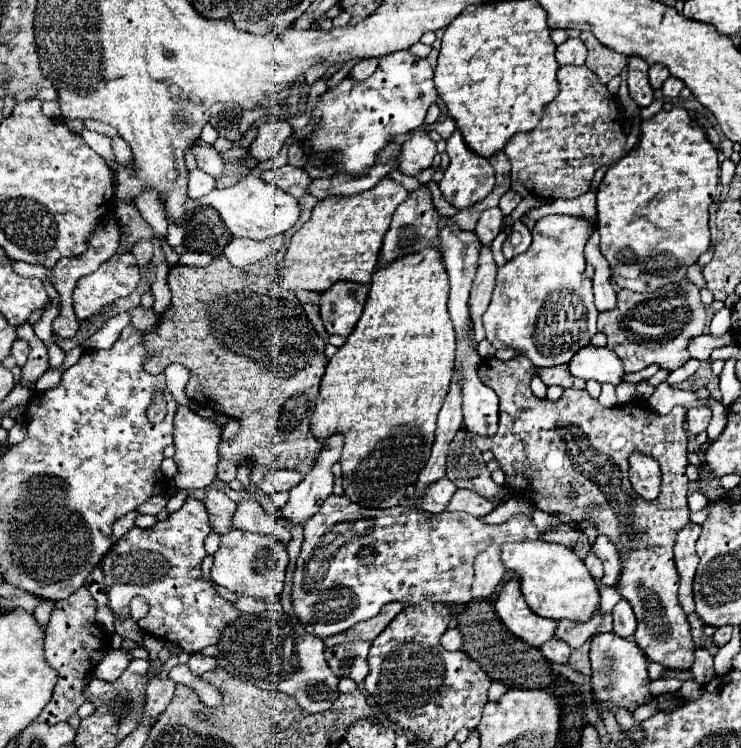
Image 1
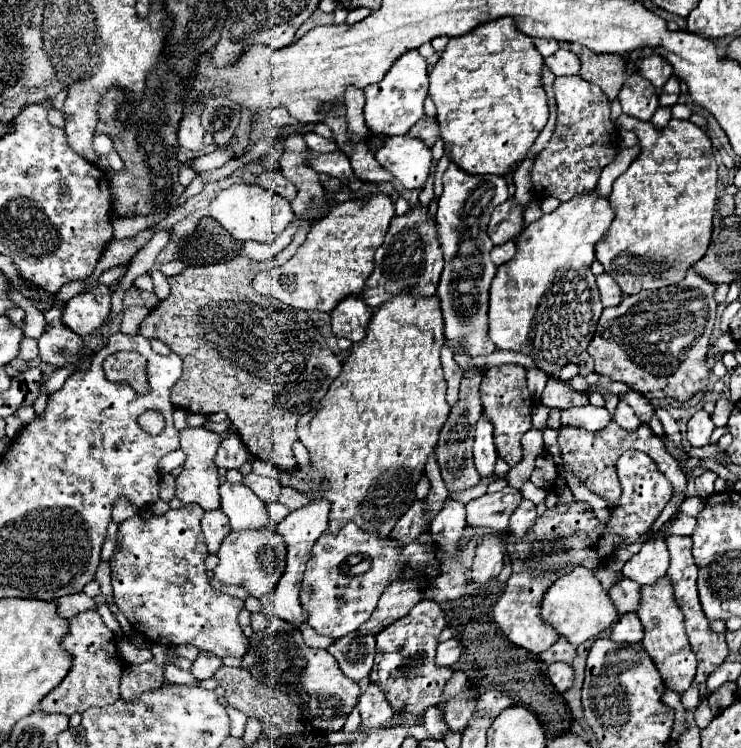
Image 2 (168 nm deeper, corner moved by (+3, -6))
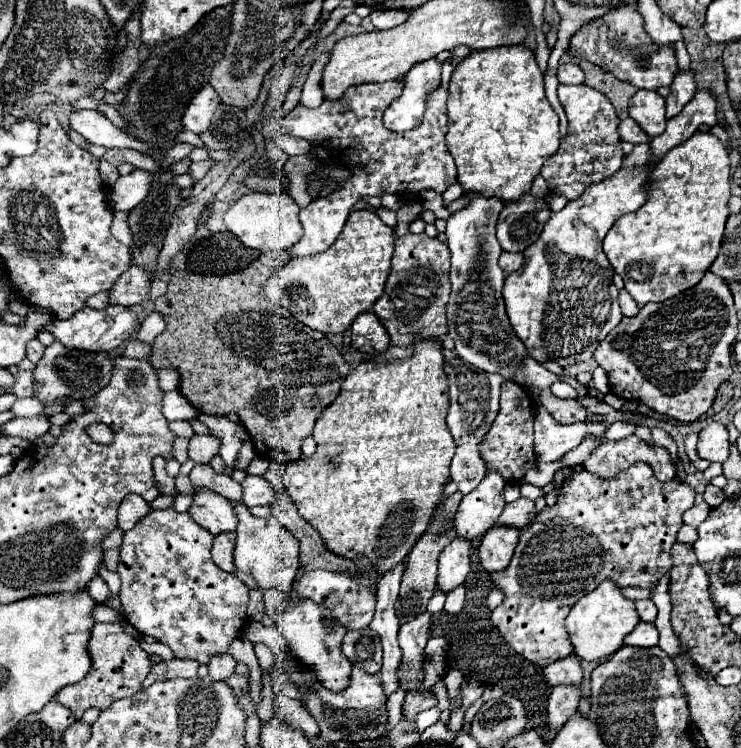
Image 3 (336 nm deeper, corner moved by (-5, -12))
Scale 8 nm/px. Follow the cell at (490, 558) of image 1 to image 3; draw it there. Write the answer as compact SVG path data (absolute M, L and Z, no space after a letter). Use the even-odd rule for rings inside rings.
M494 526L482 536L478 556L482 568L488 574L502 572L508 568L514 548L518 544L518 536L520 532L516 528L502 528L502 526Z

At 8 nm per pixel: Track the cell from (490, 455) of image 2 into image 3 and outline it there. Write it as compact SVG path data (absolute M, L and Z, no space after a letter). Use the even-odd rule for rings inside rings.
M488 470L478 488L466 494L454 516L454 528L458 536L468 536L468 540L480 538L486 530L494 526L494 520L504 508L504 484L506 480L498 470Z

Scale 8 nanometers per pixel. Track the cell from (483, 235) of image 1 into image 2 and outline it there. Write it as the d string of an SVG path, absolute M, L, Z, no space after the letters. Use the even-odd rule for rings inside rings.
M508 198L504 204L496 206L488 226L488 234L494 244L514 240L522 230L524 230L524 206L520 206L514 198Z

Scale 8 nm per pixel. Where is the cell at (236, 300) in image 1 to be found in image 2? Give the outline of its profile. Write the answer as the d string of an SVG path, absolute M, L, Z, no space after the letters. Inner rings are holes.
M236 256L222 264L184 268L178 276L168 278L172 292L144 318L142 336L162 340L184 362L182 378L172 388L174 406L198 414L226 412L254 458L272 462L280 472L292 472L296 468L292 444L298 440L298 418L294 416L306 414L318 404L318 398L326 394L342 364L304 310L294 310L252 288L254 276L270 266L272 262L254 262L246 256Z

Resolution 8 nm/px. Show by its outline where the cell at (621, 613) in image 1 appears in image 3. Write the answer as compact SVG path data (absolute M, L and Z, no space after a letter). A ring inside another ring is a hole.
M640 622L626 638L624 638L626 646L656 646L658 644L658 630L654 628L654 624L650 622Z

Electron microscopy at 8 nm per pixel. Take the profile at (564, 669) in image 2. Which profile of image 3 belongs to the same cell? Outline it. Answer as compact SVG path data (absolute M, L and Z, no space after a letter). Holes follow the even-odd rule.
M558 684L548 698L548 726L560 730L570 716L576 714L580 702L580 684Z

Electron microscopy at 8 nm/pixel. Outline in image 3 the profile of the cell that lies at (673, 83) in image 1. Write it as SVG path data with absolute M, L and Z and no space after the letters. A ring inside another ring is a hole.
M678 72L672 86L670 86L670 94L666 96L666 116L672 118L676 116L696 94L696 82L694 82L694 74L688 72Z

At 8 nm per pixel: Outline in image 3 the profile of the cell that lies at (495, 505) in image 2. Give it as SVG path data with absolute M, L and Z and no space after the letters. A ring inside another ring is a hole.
M518 498L518 500L504 506L504 510L502 510L500 518L496 520L496 524L522 530L532 520L534 520L534 502L528 500L528 498Z

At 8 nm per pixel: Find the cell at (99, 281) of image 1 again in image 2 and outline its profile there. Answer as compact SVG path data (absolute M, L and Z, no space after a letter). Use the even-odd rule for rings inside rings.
M96 286L84 294L70 298L62 312L62 322L78 336L90 336L108 322L112 312L112 296L108 286Z

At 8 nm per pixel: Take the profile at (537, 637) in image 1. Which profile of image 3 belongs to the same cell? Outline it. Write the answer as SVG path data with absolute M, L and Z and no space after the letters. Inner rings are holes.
M636 462L616 478L602 480L582 470L576 472L554 506L546 506L542 516L520 530L520 542L506 572L490 576L494 586L504 592L504 602L492 610L492 624L504 640L526 660L548 666L572 654L572 644L564 626L566 612L576 604L578 596L596 588L602 580L616 580L622 574L622 586L650 588L656 572L670 570L670 548L676 542L676 532L682 526L682 514L694 506L694 490L678 480L660 482L646 462Z

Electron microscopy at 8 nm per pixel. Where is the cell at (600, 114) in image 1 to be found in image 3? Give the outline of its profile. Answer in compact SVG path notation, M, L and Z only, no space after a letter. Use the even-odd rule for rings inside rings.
M560 84L558 98L566 110L568 138L558 148L558 152L546 160L540 174L546 180L548 190L552 194L562 194L566 196L566 200L576 200L588 186L612 178L622 168L624 152L620 148L618 134L620 118L616 116L612 102L606 100L602 92L592 90L586 84L582 86Z

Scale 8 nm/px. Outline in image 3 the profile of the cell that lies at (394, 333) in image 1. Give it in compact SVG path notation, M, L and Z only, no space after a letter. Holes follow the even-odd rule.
M414 336L410 358L386 362L366 360L352 368L338 398L316 420L312 436L318 448L314 456L302 456L286 466L282 480L290 498L300 508L300 516L320 532L326 548L334 554L344 558L364 554L384 574L408 556L414 542L426 530L438 506L442 486L450 480L448 466L456 448L446 424L450 382L444 368L442 342L422 336Z

